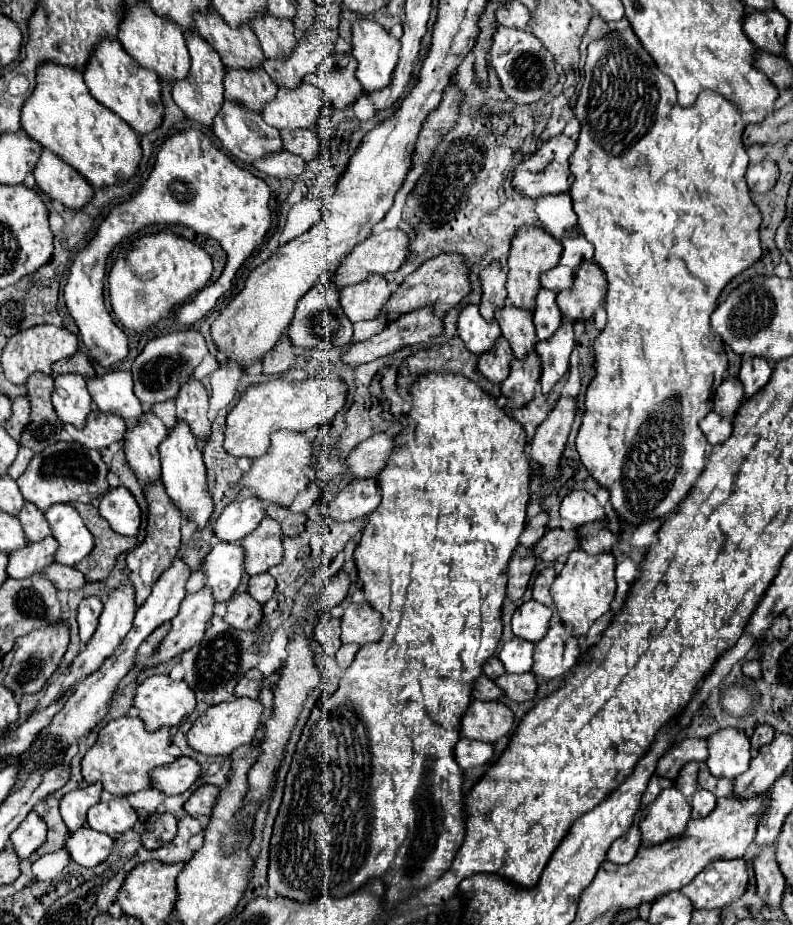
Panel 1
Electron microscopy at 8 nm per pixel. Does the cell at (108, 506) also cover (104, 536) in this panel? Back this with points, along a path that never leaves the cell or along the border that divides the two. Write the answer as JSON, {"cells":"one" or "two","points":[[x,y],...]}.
{"cells":"two","points":[[96,504],[99,509],[99,514],[109,523],[109,526],[115,532],[117,532],[117,534],[122,534],[123,536],[136,537]]}

